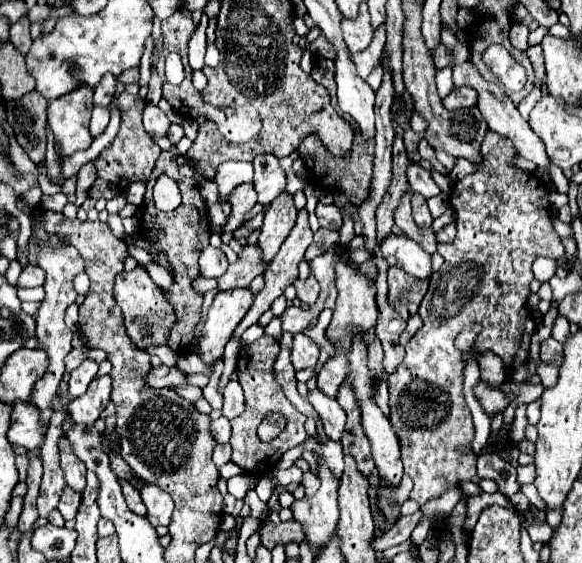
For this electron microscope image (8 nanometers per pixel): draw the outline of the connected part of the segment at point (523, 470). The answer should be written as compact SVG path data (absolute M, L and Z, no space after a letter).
M528 464L528 466L518 466L518 482L520 484L530 484L534 482L536 478L536 472L534 472L534 464Z

